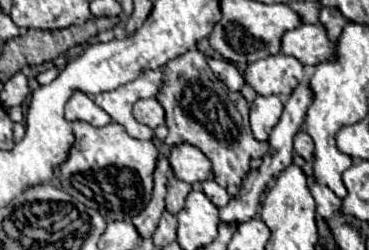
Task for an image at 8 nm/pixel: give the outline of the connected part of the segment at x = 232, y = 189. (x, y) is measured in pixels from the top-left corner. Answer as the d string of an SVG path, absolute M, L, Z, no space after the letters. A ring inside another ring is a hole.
M190 50L164 66L164 88L156 96L166 112L168 136L164 144L192 144L206 154L212 162L214 180L228 190L230 196L238 194L242 178L250 170L252 158L262 158L270 144L260 142L252 136L248 124L250 104L242 98L240 92L230 92L216 76L208 72L206 58L200 50Z

